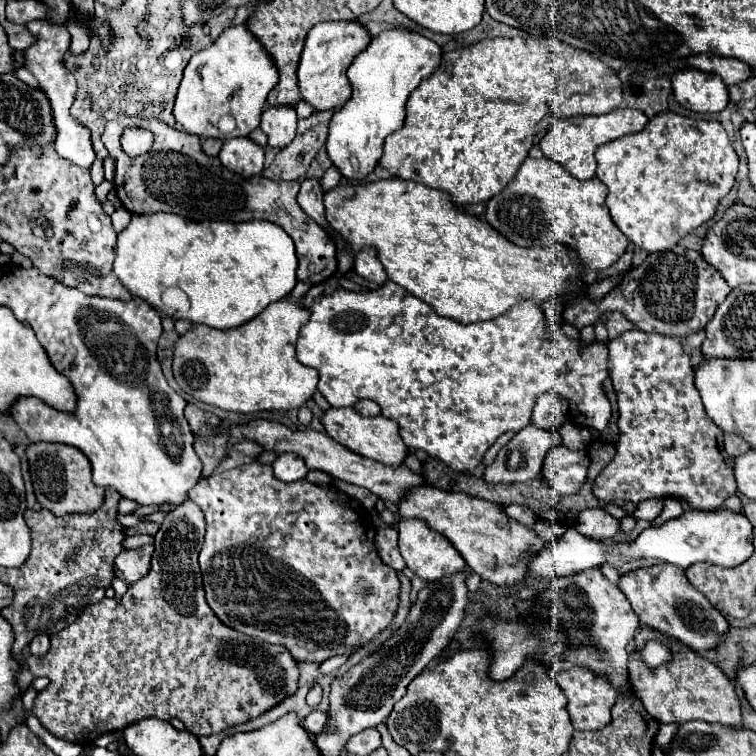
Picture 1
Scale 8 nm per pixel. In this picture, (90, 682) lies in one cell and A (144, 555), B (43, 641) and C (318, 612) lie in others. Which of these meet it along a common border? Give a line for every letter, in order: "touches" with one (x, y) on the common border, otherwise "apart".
A: touches (149, 567)
B: touches (47, 651)
C: touches (207, 601)

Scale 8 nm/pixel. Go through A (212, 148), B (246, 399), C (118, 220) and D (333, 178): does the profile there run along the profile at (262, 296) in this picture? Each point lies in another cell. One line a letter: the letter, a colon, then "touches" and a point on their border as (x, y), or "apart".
A: apart
B: touches (241, 325)
C: touches (127, 224)
D: apart

